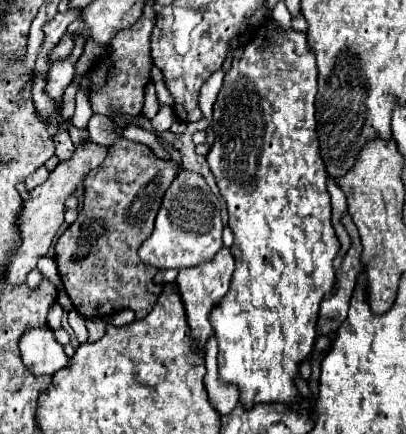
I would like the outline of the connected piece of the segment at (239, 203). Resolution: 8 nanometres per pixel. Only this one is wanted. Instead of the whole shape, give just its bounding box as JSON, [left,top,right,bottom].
[207,21,341,409]

